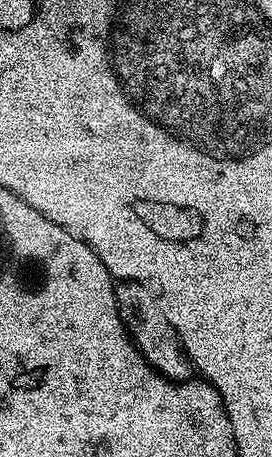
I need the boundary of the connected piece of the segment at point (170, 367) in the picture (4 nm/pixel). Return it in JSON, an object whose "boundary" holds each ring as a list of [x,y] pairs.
{"boundary":[[[121,281],[115,285],[114,297],[117,299],[117,310],[126,331],[151,369],[175,383],[191,379],[193,365],[179,342],[179,335],[173,329],[172,322],[160,310],[153,293],[147,291],[142,284]]]}

